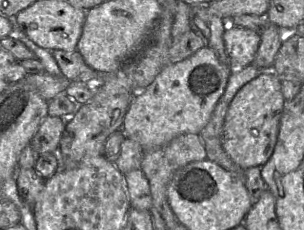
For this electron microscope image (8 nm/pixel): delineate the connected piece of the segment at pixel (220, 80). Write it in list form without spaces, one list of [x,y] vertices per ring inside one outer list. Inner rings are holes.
[[[208,46],[202,47],[181,62],[166,65],[149,86],[133,96],[124,116],[122,132],[126,138],[137,142],[144,152],[163,147],[183,134],[199,135],[223,95],[231,71],[229,66],[218,60],[215,52]]]

